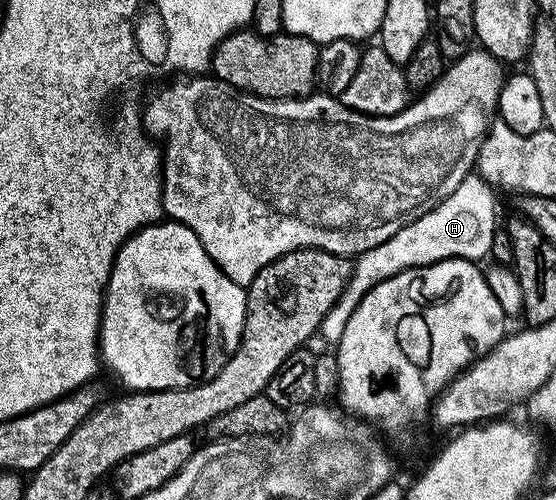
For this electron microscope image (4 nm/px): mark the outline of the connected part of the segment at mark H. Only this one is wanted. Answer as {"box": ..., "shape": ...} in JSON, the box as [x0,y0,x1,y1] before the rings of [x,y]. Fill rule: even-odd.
{"box":[321,173,497,340],"shape":[[[477,173],[467,175],[457,189],[429,213],[399,230],[389,241],[367,250],[358,256],[349,278],[335,306],[322,316],[321,327],[331,331],[332,340],[339,340],[347,328],[349,317],[357,305],[378,284],[394,278],[402,271],[431,266],[443,259],[462,258],[471,262],[483,260],[490,254],[492,241],[497,228],[495,222],[494,190]]]}

